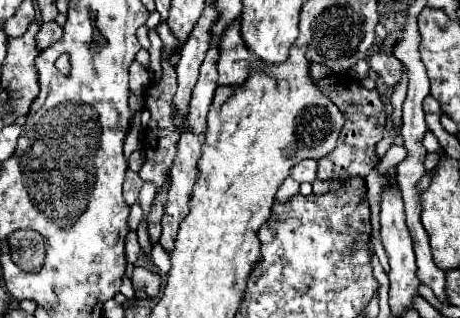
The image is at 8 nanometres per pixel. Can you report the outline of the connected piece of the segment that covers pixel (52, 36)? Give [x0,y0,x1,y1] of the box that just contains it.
[37,21,63,49]

